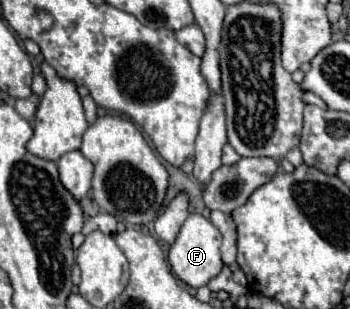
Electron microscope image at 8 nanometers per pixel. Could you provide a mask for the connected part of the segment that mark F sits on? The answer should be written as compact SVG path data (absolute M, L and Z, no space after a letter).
M190 215L180 233L178 233L178 239L176 243L170 247L170 265L172 265L172 271L190 287L198 289L202 285L206 285L212 277L216 277L220 271L222 271L222 259L220 259L220 243L222 243L222 235L220 231L202 215Z

